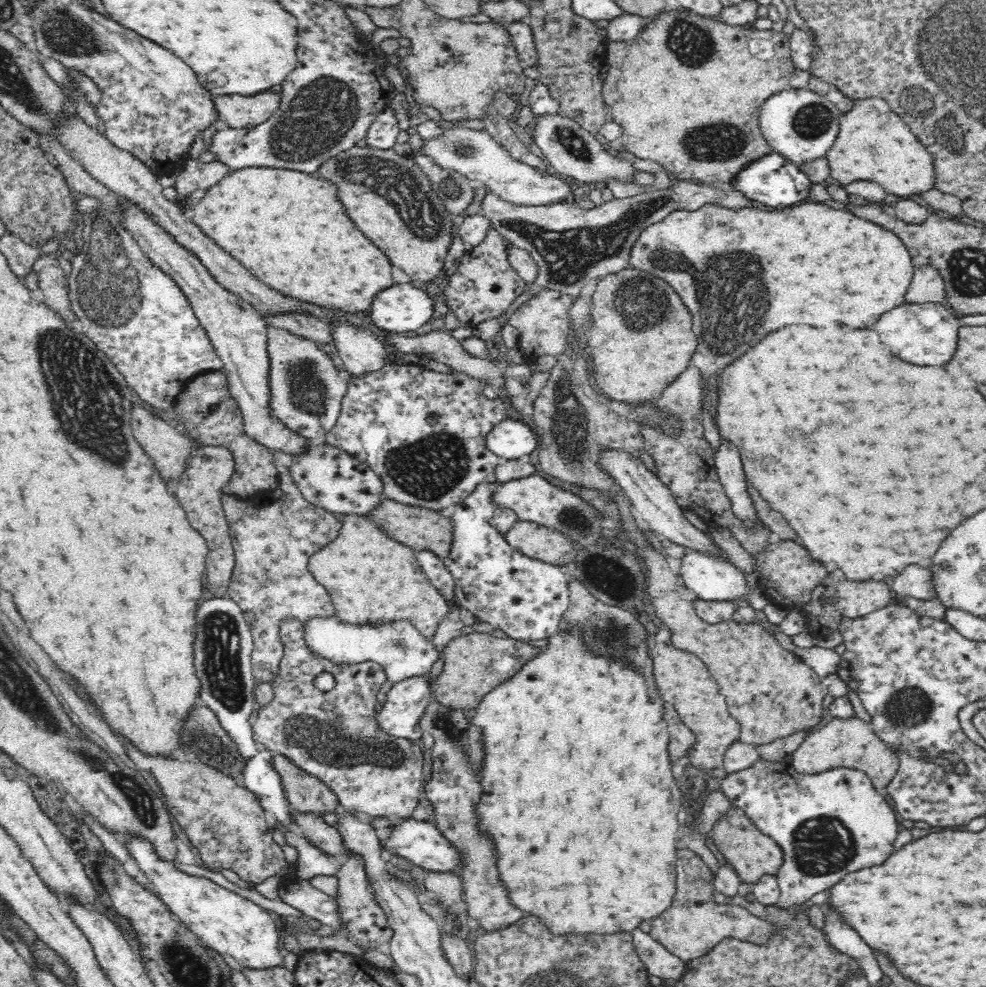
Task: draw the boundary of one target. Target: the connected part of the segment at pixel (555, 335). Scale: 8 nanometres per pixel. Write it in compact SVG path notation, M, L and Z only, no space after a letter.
M540 290L530 300L520 304L509 317L509 324L519 330L518 347L528 360L544 354L558 354L564 350L568 338L566 312L572 304L572 297L556 290Z

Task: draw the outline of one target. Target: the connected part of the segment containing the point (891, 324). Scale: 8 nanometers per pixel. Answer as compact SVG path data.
M922 302L922 304L904 304L886 314L874 324L880 334L880 340L886 348L896 352L902 360L918 366L938 366L952 358L956 350L957 315L943 302Z

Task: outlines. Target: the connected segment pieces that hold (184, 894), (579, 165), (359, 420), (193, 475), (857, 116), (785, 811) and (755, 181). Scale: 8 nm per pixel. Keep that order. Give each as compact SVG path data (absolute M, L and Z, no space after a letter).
M134 839L125 843L127 850L135 859L137 866L143 871L148 879L154 884L154 892L164 901L164 904L175 914L182 922L185 922L197 935L198 938L208 948L213 948L219 954L234 958L238 964L252 970L272 970L277 966L284 966L286 952L280 950L280 934L276 926L275 915L266 909L262 909L258 904L232 893L230 890L209 881L206 877L195 877L187 875L174 868L173 863L158 861L154 849L150 843Z
M563 116L542 118L535 127L535 144L538 154L544 154L550 162L549 166L573 185L581 185L585 188L593 185L604 187L606 182L638 183L640 174L643 175L643 179L645 178L645 174L636 169L630 160L610 154L590 131L584 130L570 118Z
M386 362L380 370L365 374L360 378L351 379L349 389L346 391L342 401L342 412L340 413L336 426L325 436L327 442L333 442L341 446L344 450L349 450L354 457L370 464L370 467L378 473L378 477L384 482L384 493L386 498L400 502L409 506L420 506L424 508L432 508L434 510L442 510L443 508L458 505L468 494L474 491L477 485L482 481L488 480L493 475L498 465L498 455L494 454L486 444L488 433L500 422L506 418L508 406L506 402L499 396L496 398L488 398L484 394L484 383L479 378L470 376L467 372L461 370L438 371L426 368L420 364L416 365L399 365L392 362Z
M203 445L194 456L189 458L186 471L180 476L176 486L176 498L183 506L189 522L208 540L204 586L208 588L212 597L227 594L228 582L234 567L233 546L221 498L224 496L222 488L230 484L235 470L236 462L229 448Z
M854 99L848 113L840 118L840 134L825 156L830 160L832 178L846 184L852 180L872 180L888 194L917 197L936 184L935 156L910 132L910 126L898 116L886 99Z
M758 759L754 766L729 774L721 783L732 807L742 809L785 852L783 865L775 876L781 890L778 903L782 906L806 902L814 894L838 884L846 874L882 864L890 858L892 844L901 829L898 817L890 809L884 794L874 788L868 775L861 770L835 768L820 774L799 775L796 784L794 775L792 778L781 761L780 764L773 764Z
M770 153L760 158L758 162L752 162L746 172L738 174L738 182L734 188L746 192L748 198L752 198L760 204L766 206L776 206L776 208L786 208L794 206L800 202L809 202L810 190L812 190L812 180L802 169L778 153Z

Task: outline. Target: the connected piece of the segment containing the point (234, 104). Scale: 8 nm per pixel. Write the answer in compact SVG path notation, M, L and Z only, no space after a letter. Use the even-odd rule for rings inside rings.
M270 91L244 96L237 92L213 96L218 125L249 128L265 122L278 110L281 95Z

